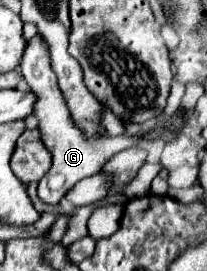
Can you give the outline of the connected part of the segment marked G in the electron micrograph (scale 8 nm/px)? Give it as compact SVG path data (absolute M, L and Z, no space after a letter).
M39 35L33 37L25 49L25 55L21 59L21 73L27 81L27 85L31 87L31 91L37 95L37 107L35 107L33 115L39 119L39 129L43 133L43 141L53 155L53 167L39 181L39 189L37 189L37 195L43 203L57 205L61 201L61 197L75 183L99 173L101 167L105 165L105 159L109 159L109 155L115 155L117 151L123 151L125 147L139 145L137 139L133 139L129 135L109 137L109 139L107 139L107 135L105 135L105 139L85 139L85 135L81 135L81 131L77 131L77 127L73 127L73 119L69 119L69 111L65 111L65 101L61 99L61 91L57 87L57 77L49 65L47 47Z

